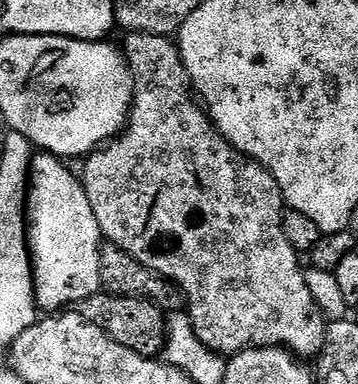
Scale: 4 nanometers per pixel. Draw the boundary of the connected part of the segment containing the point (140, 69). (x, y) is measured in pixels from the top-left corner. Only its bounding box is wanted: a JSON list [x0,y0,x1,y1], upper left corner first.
[79,31,327,357]

